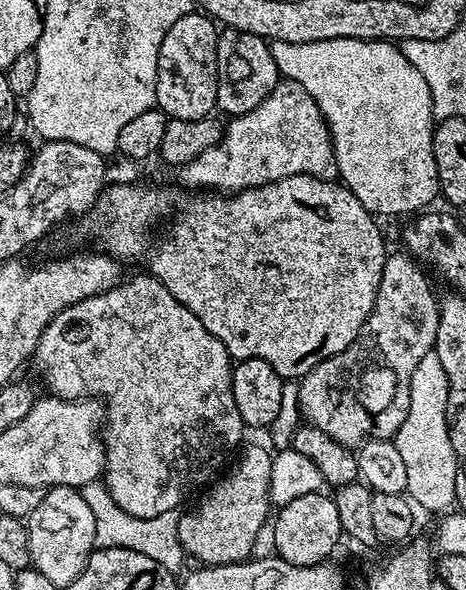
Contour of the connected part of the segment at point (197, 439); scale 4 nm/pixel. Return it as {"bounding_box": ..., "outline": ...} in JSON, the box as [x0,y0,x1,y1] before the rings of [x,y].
{"bounding_box":[32,272,244,518],"outline":[[[143,272],[135,278],[123,281],[110,290],[100,292],[96,296],[88,296],[68,308],[64,308],[59,314],[54,315],[44,328],[44,332],[38,341],[38,347],[34,349],[32,355],[33,365],[38,365],[38,370],[42,373],[42,378],[46,381],[46,386],[51,395],[55,398],[68,398],[71,400],[97,400],[104,407],[104,429],[100,434],[100,441],[106,452],[106,465],[104,467],[104,485],[106,491],[128,512],[137,518],[151,518],[160,516],[169,510],[177,511],[178,505],[193,492],[197,486],[205,487],[213,483],[219,477],[220,471],[227,465],[226,457],[230,453],[237,451],[243,445],[242,430],[244,423],[240,416],[240,408],[236,408],[236,396],[232,396],[232,359],[224,344],[196,320],[196,316],[168,288],[164,288],[162,281],[149,273]]]}

